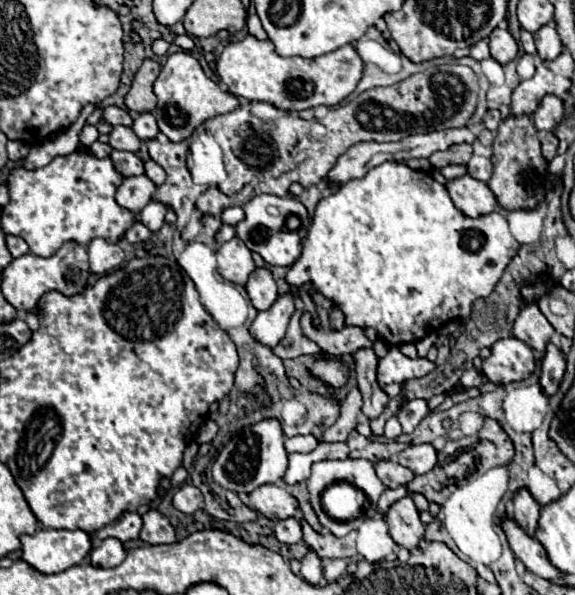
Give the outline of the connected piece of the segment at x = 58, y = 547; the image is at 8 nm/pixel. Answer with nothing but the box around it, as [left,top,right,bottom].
[20,529,92,575]

